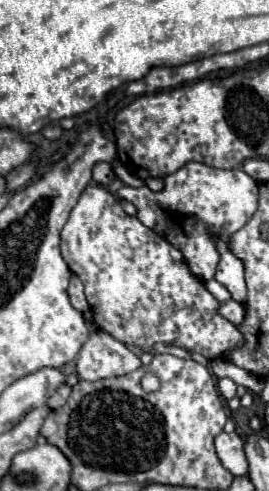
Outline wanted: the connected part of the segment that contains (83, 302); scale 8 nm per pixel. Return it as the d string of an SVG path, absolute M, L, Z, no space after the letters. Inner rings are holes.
M73 275L71 277L71 283L69 283L69 299L71 299L71 303L73 303L73 307L77 311L83 313L83 311L89 309L87 299L85 299L85 293L83 293L83 283L81 283L81 279L77 275Z

